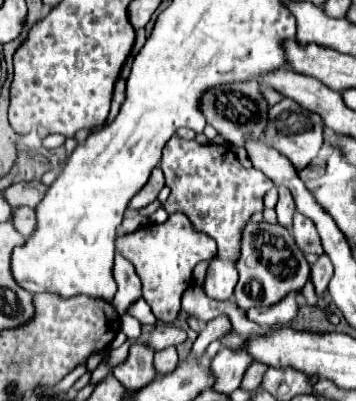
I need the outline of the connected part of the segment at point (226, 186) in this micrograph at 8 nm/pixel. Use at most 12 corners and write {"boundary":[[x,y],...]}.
{"boundary":[[178,135],[158,166],[184,213],[212,237],[208,297],[230,299],[242,231],[272,181],[226,145]]}

